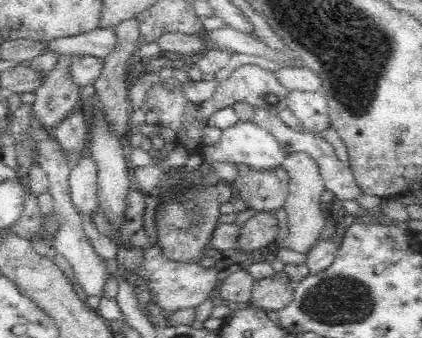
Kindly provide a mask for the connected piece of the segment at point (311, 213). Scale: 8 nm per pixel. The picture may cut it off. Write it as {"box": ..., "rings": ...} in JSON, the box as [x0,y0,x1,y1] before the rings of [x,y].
{"box":[278,152,327,256],"rings":[[[305,152],[285,154],[281,167],[288,173],[289,178],[289,193],[284,206],[287,212],[289,235],[280,237],[278,246],[290,248],[306,256],[325,228],[327,213],[320,208],[320,196],[325,190],[325,182],[316,161]]]}

